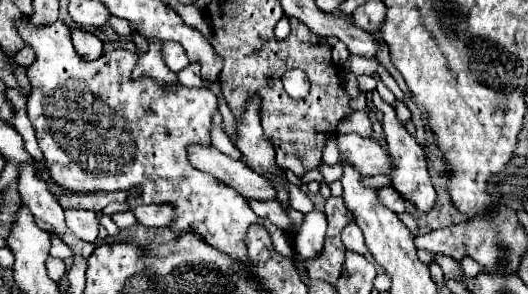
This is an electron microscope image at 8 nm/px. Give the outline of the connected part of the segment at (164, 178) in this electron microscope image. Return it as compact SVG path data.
M27 16L17 22L19 36L35 50L37 60L27 68L27 78L33 86L31 96L27 100L27 116L35 128L35 136L39 148L47 160L53 180L73 192L73 194L93 194L93 192L131 192L137 190L137 196L127 196L127 204L169 204L175 210L173 222L169 228L177 234L195 232L207 244L217 248L219 252L229 254L233 260L245 266L245 272L253 278L253 270L247 258L245 234L251 224L261 224L271 234L273 248L279 254L291 256L293 248L289 244L289 236L269 220L261 220L247 204L247 200L233 192L233 188L221 184L215 176L207 176L191 168L187 160L189 144L211 144L209 128L211 116L217 110L217 96L209 88L185 88L179 86L175 90L163 90L159 84L147 78L133 78L131 72L137 64L139 54L129 50L113 50L104 53L94 61L81 60L71 44L71 30L63 22L55 22L51 26L33 26Z

